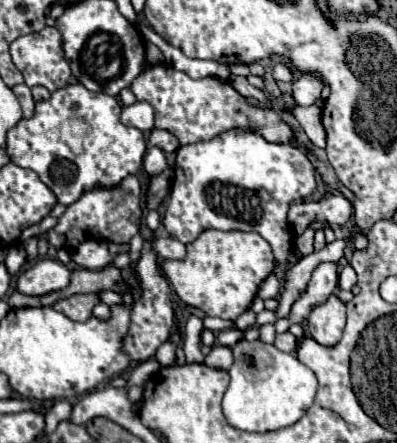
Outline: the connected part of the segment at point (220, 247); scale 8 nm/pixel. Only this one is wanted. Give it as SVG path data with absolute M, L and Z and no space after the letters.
M205 229L187 245L183 259L163 259L161 269L183 303L201 309L205 315L235 321L251 307L261 283L273 273L275 255L259 233Z

